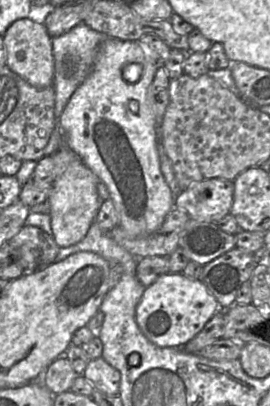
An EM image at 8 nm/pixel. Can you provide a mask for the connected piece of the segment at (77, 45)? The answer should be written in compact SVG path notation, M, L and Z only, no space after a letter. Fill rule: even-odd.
M84 23L75 26L70 31L61 36L52 38L55 63L53 86L55 89L54 113L56 118L56 125L51 134L48 144L44 148L44 156L52 155L53 153L57 152L64 144L62 129L59 125L59 117L61 116L74 91L90 72L98 45L108 38L108 35L95 31Z

